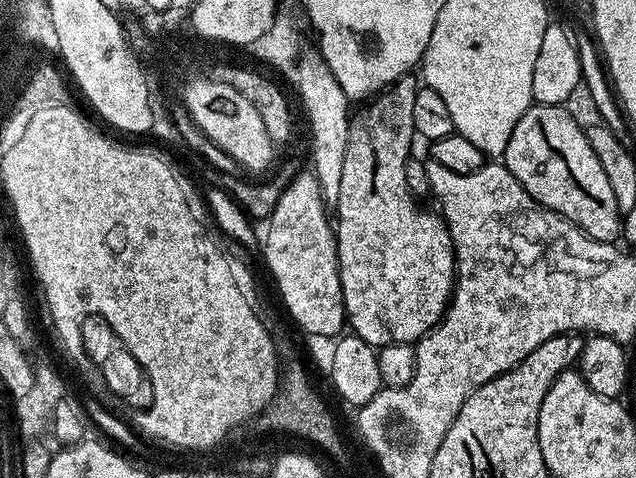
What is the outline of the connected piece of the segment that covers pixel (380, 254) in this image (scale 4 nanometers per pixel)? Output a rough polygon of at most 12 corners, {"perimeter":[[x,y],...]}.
{"perimeter":[[418,81],[349,120],[334,202],[346,325],[411,345],[444,318],[456,256],[416,206]]}

